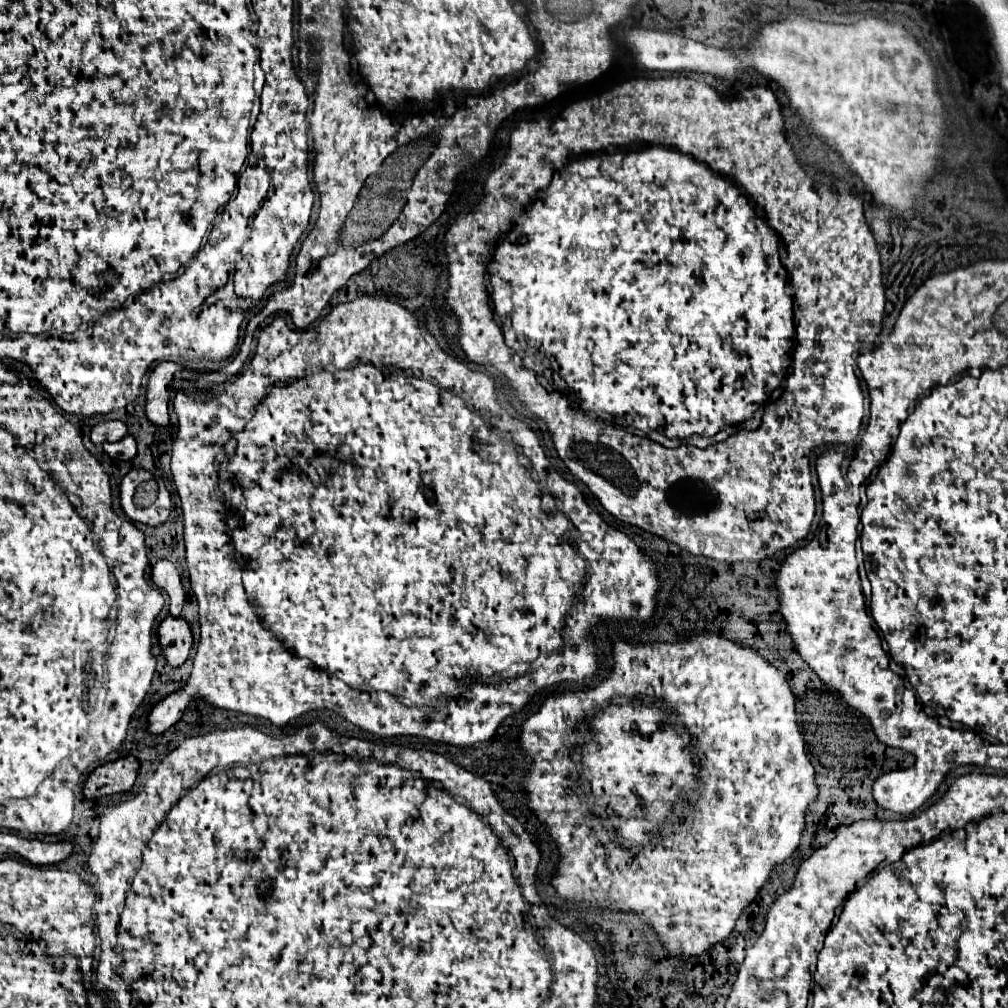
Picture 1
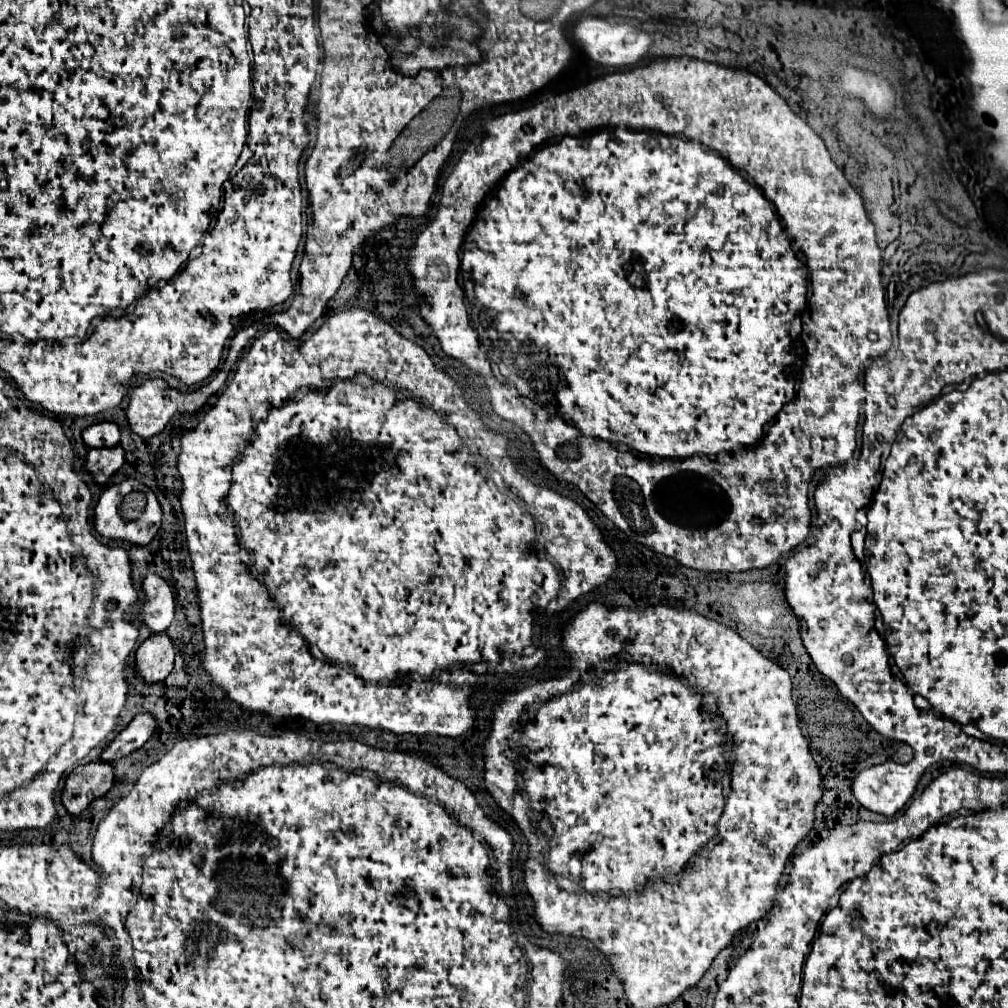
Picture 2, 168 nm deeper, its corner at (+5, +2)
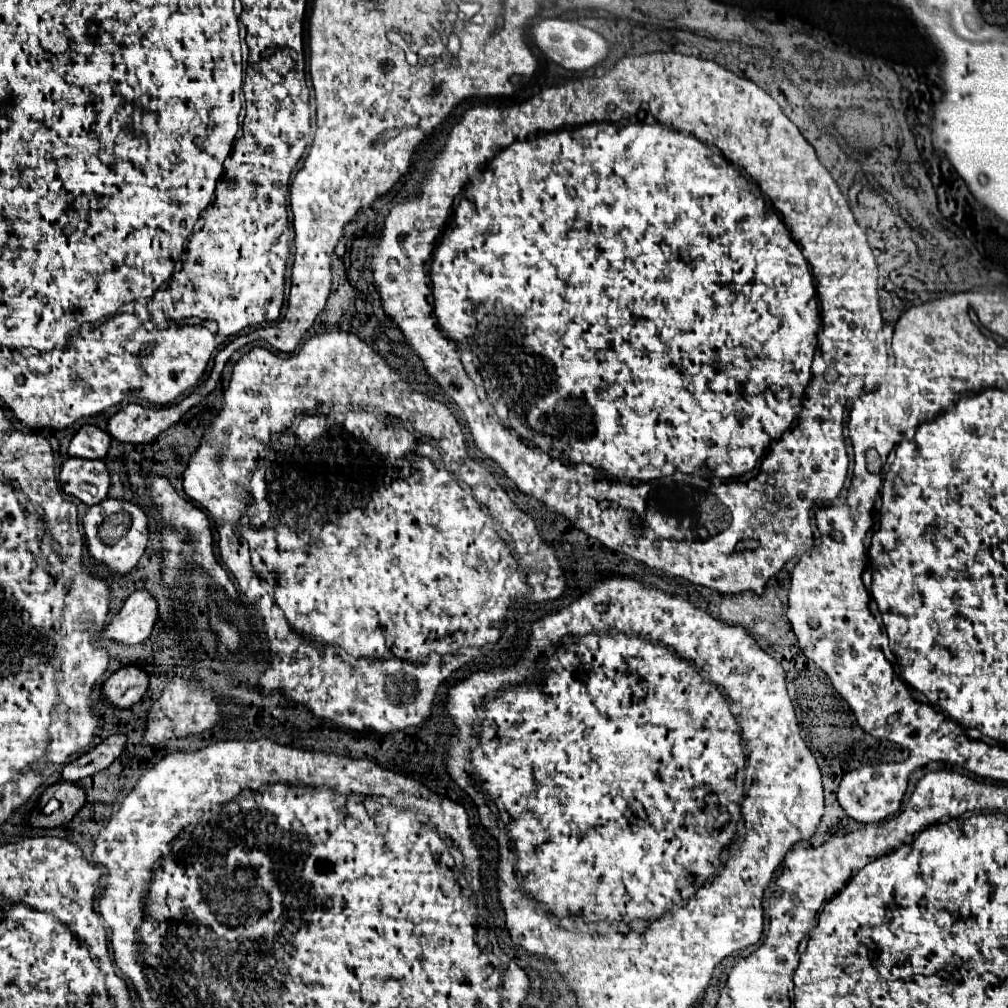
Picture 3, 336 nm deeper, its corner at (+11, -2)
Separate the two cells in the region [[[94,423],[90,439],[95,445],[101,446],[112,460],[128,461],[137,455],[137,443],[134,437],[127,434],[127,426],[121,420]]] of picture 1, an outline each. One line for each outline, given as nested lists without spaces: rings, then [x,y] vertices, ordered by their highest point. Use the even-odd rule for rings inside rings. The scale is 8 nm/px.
[[[121,420],[98,421],[98,425],[97,423],[94,423],[93,429],[91,429],[90,432],[90,439],[95,445],[101,446],[101,444],[107,442],[120,441],[120,439],[127,435],[127,426]]]
[[[130,434],[125,435],[120,441],[101,444],[101,449],[112,460],[128,461],[137,455],[137,443]]]

